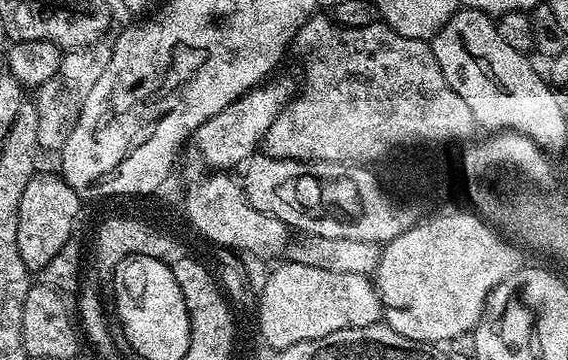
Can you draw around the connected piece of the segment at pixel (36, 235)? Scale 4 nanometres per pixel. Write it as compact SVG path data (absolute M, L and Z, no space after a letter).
M37 172L33 174L30 184L26 184L26 192L22 192L22 204L18 204L18 252L30 272L43 271L54 256L67 242L73 241L72 229L76 226L76 217L80 214L81 195L73 187L64 181L59 173L43 174Z

